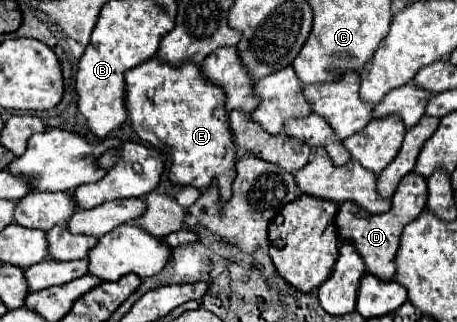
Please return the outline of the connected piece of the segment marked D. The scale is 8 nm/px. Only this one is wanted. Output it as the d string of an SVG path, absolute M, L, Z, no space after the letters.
M411 172L399 182L397 192L393 194L393 206L385 214L367 214L363 208L355 206L355 202L343 202L337 216L339 236L341 240L351 240L355 244L357 252L365 260L367 272L375 274L377 278L391 280L395 274L395 254L399 250L399 238L403 226L415 220L423 212L425 202L427 202L427 178Z

